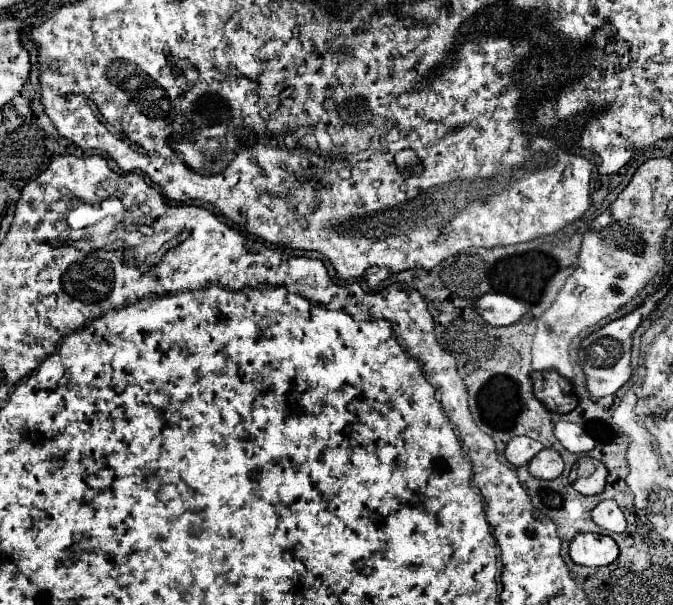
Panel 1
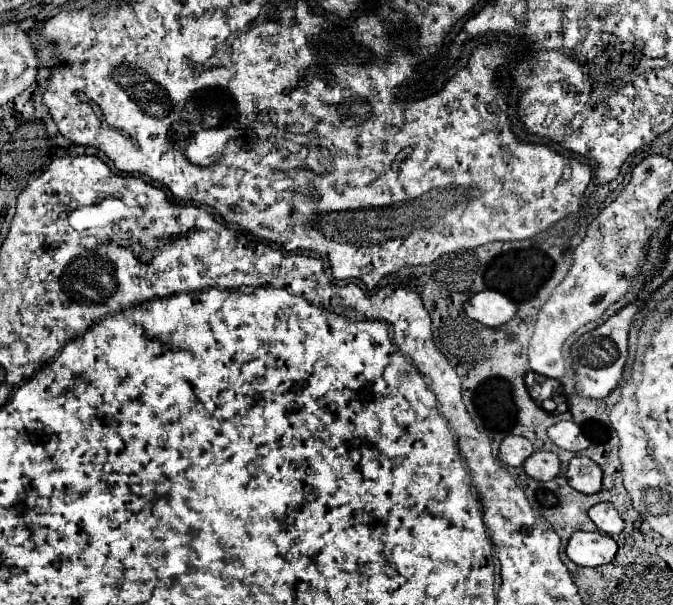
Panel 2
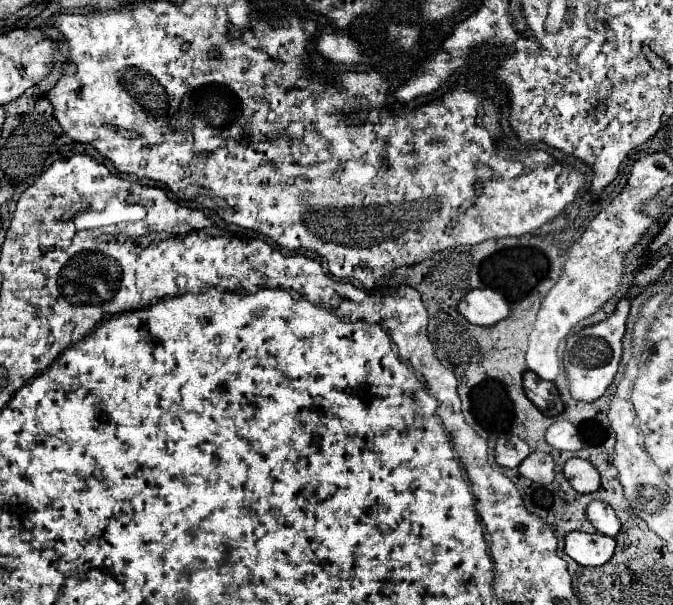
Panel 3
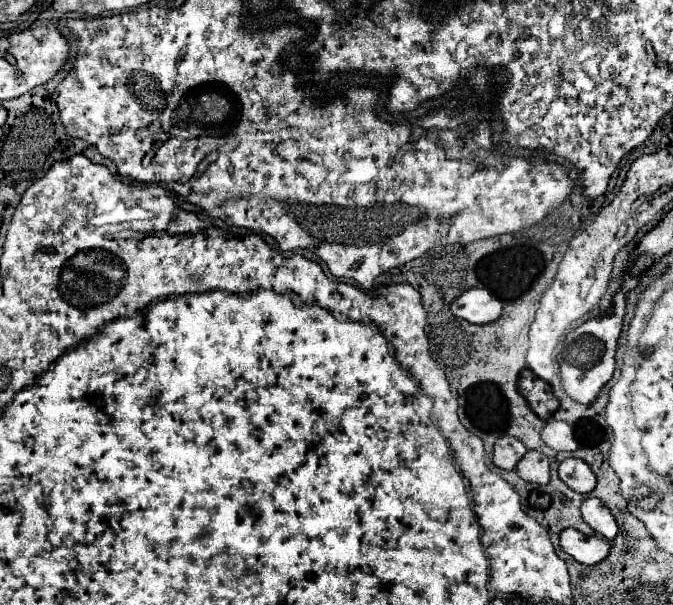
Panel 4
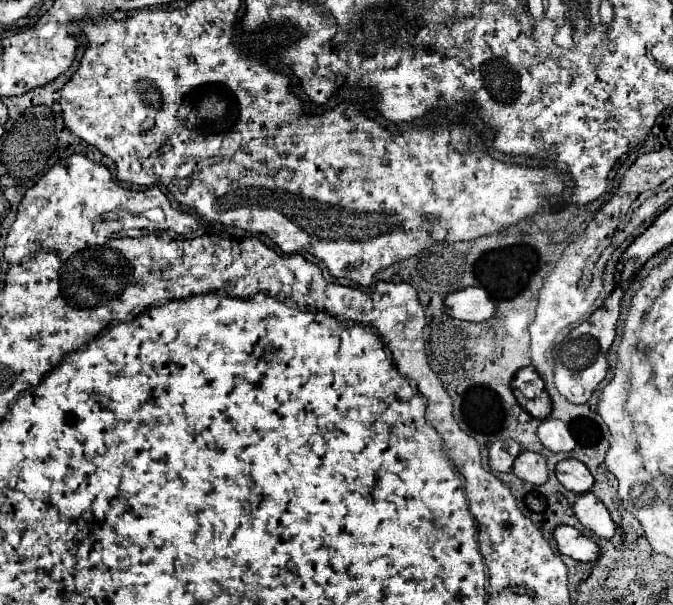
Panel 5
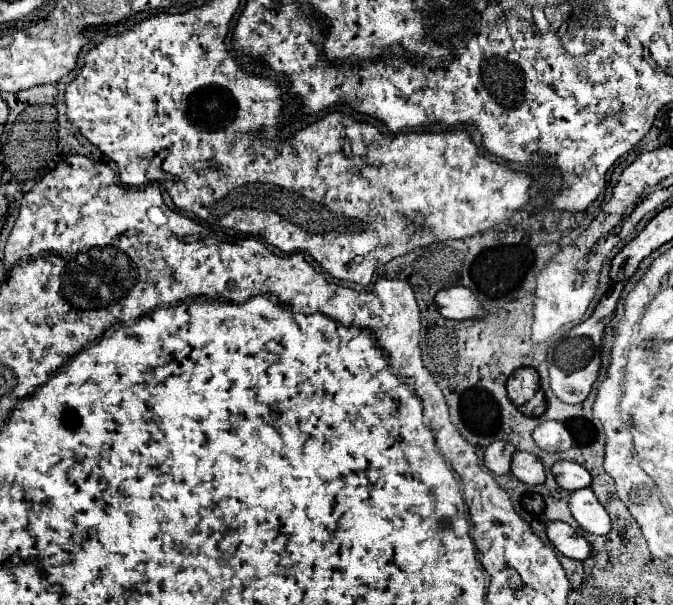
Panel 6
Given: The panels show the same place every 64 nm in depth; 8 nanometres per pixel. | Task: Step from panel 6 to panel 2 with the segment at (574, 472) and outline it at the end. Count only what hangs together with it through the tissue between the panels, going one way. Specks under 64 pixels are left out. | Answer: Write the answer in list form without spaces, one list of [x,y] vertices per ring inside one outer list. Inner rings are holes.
[[[576,456],[568,466],[568,484],[582,494],[596,494],[602,488],[602,468],[590,458]]]

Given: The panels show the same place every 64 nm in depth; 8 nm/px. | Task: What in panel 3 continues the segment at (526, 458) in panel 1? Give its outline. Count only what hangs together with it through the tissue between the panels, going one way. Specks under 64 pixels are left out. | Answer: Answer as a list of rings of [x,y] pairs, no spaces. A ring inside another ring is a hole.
[[[506,434],[496,442],[496,462],[504,468],[516,468],[528,454],[530,446],[514,434]]]

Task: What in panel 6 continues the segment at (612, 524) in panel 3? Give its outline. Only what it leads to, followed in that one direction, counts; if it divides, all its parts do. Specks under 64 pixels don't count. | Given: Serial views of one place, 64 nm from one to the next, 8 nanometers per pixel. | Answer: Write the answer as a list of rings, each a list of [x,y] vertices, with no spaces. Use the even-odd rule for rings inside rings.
[[[590,488],[576,490],[570,496],[570,512],[576,522],[590,534],[606,536],[612,530],[612,522],[604,506],[598,502]]]

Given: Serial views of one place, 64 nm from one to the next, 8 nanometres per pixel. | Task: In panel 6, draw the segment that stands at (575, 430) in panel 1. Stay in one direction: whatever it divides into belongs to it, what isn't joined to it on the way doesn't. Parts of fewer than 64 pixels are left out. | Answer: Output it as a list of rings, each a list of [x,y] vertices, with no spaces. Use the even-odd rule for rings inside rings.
[[[544,420],[534,430],[532,438],[546,452],[564,452],[574,444],[574,440],[572,440],[570,432],[564,428],[564,424],[556,422],[556,420]]]

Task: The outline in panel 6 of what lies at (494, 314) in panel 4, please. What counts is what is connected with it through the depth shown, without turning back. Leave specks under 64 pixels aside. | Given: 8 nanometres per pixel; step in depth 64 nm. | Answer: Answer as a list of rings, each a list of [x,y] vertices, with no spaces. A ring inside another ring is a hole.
[[[464,286],[440,290],[436,296],[436,304],[438,304],[438,312],[444,318],[452,318],[452,320],[474,320],[486,316],[486,308],[480,296],[476,296],[476,292]]]

